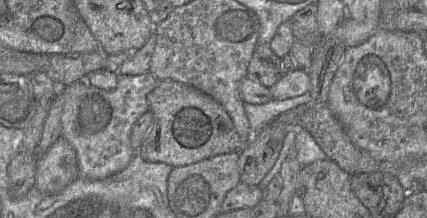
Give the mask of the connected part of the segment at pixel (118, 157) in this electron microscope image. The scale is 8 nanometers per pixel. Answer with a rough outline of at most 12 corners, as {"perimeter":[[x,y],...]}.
{"perimeter":[[157,79],[62,88],[61,136],[79,176],[102,180],[137,151],[136,120]]}

